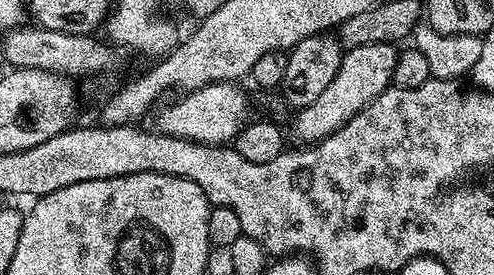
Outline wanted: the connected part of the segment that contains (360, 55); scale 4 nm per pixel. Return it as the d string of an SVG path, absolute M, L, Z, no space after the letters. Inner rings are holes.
M390 42L365 44L347 50L341 60L341 68L337 68L337 76L313 104L302 107L295 118L295 138L299 144L314 144L325 140L333 132L337 132L357 112L361 112L377 96L381 96L392 85L391 77L395 67L397 50Z

